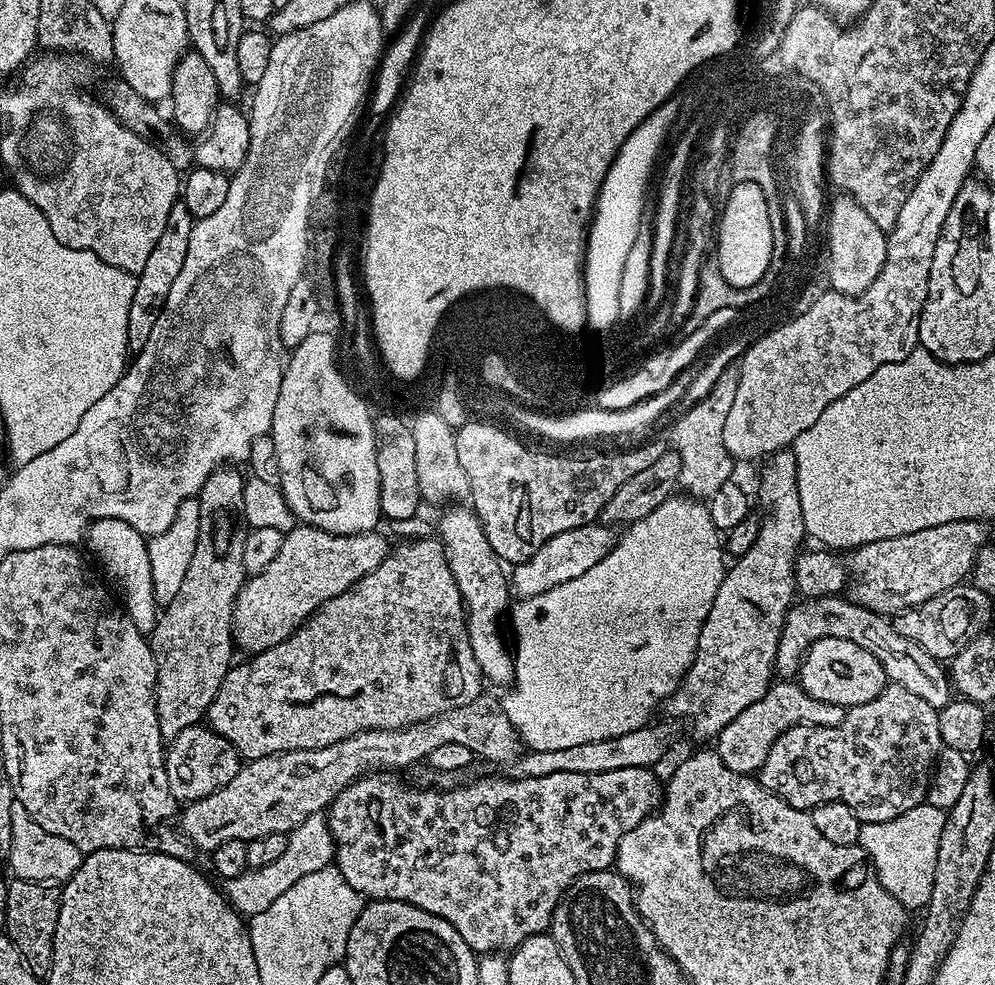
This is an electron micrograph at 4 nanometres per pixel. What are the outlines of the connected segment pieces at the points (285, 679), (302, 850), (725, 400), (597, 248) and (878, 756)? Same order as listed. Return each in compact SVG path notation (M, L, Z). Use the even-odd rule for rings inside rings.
M439 539L408 540L389 551L387 558L374 570L370 570L350 590L330 598L317 610L306 623L302 624L290 638L278 642L278 646L270 646L270 650L255 653L245 664L233 663L229 668L214 702L208 707L207 727L213 728L222 738L226 738L240 751L245 761L257 760L273 756L279 752L297 752L307 748L330 746L334 742L342 742L359 732L368 730L394 730L422 723L434 718L446 710L454 710L458 706L466 706L474 698L482 695L482 677L478 662L474 662L474 650L470 650L470 634L464 615L464 600L460 597L458 586L454 582L454 574L448 569L448 559L444 553L444 545Z
M324 812L310 814L306 822L302 822L297 828L288 833L288 845L280 857L261 868L250 868L238 878L230 878L223 881L222 891L234 911L245 918L251 918L270 910L271 904L286 894L294 882L306 878L306 874L314 874L314 870L322 870L333 863L336 855L336 844L332 841L332 831L328 825L328 817Z
M728 367L714 384L714 388L701 401L684 410L680 421L672 428L671 447L680 459L679 487L693 498L707 498L726 481L733 479L734 461L724 449L722 426L726 426L726 414L730 414L730 405L734 403L734 393L738 391L739 371Z
M670 99L662 106L650 114L635 128L633 134L626 138L622 144L614 162L607 170L606 178L600 187L600 195L596 197L596 206L594 215L590 221L588 235L586 237L586 250L588 251L588 308L587 320L603 325L609 323L608 319L613 318L618 308L618 290L621 285L622 268L625 265L626 254L630 251L636 235L638 226L640 226L640 214L642 213L642 204L648 195L648 184L650 176L656 162L656 158L668 136L670 129L675 127L674 108Z
M889 683L878 698L847 709L844 721L838 726L799 724L783 732L778 742L770 746L758 779L766 791L795 808L811 810L819 804L840 800L858 814L861 824L890 822L890 818L898 818L898 814L906 814L906 810L914 810L914 806L927 801L929 781L944 746L939 733L938 709L911 690Z

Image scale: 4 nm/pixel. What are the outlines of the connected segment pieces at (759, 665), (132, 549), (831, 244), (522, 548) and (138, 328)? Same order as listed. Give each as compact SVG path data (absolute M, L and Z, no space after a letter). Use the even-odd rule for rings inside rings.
M791 450L773 452L762 467L760 504L764 512L758 538L744 556L735 557L736 565L725 571L710 614L702 622L694 662L666 701L669 714L689 720L693 734L700 740L719 736L746 706L754 706L772 687L784 619L798 592L796 558L806 533L802 504L798 502L796 459Z
M98 519L88 527L86 544L89 544L100 562L105 581L121 602L131 622L139 633L150 636L156 625L158 605L151 577L147 539L138 534L129 523L122 522L120 519Z
M843 194L837 195L837 197L833 204L831 201L830 207L826 212L826 223L828 226L826 279L831 291L841 292L847 296L857 296L865 292L872 285L874 278L878 278L878 274L886 262L888 237L885 229L880 228L878 222L874 222L874 218L870 218L870 214L866 214L866 210L862 210L862 206L858 206L858 202L854 202L854 198Z
M472 418L460 428L455 429L458 462L462 462L462 470L466 470L466 478L470 482L470 504L476 516L480 519L480 525L494 550L494 554L498 554L501 561L512 566L521 564L523 560L530 559L540 545L550 538L554 538L554 534L562 534L566 530L574 530L583 524L599 521L601 510L606 506L606 502L610 502L610 498L614 498L614 494L618 491L618 486L622 486L622 482L626 482L626 478L634 478L634 474L638 470L646 470L646 466L650 466L650 462L654 462L654 458L658 458L662 451L661 445L644 444L641 448L634 449L633 452L616 452L613 456L592 456L589 460L571 460L568 456L551 456L548 452L535 452L534 449L527 448L524 444L519 444L510 433L503 432L498 425L483 424L483 422L485 422L483 419Z
M183 202L173 204L170 218L166 218L166 230L162 230L162 238L158 238L158 246L154 246L146 266L142 266L142 270L136 276L134 298L130 302L128 319L129 349L138 350L146 346L146 338L150 338L150 330L154 330L154 322L158 322L158 314L162 314L162 306L166 306L166 298L170 295L178 273L182 270L182 262L186 262L186 250L190 250L193 223L193 216Z

